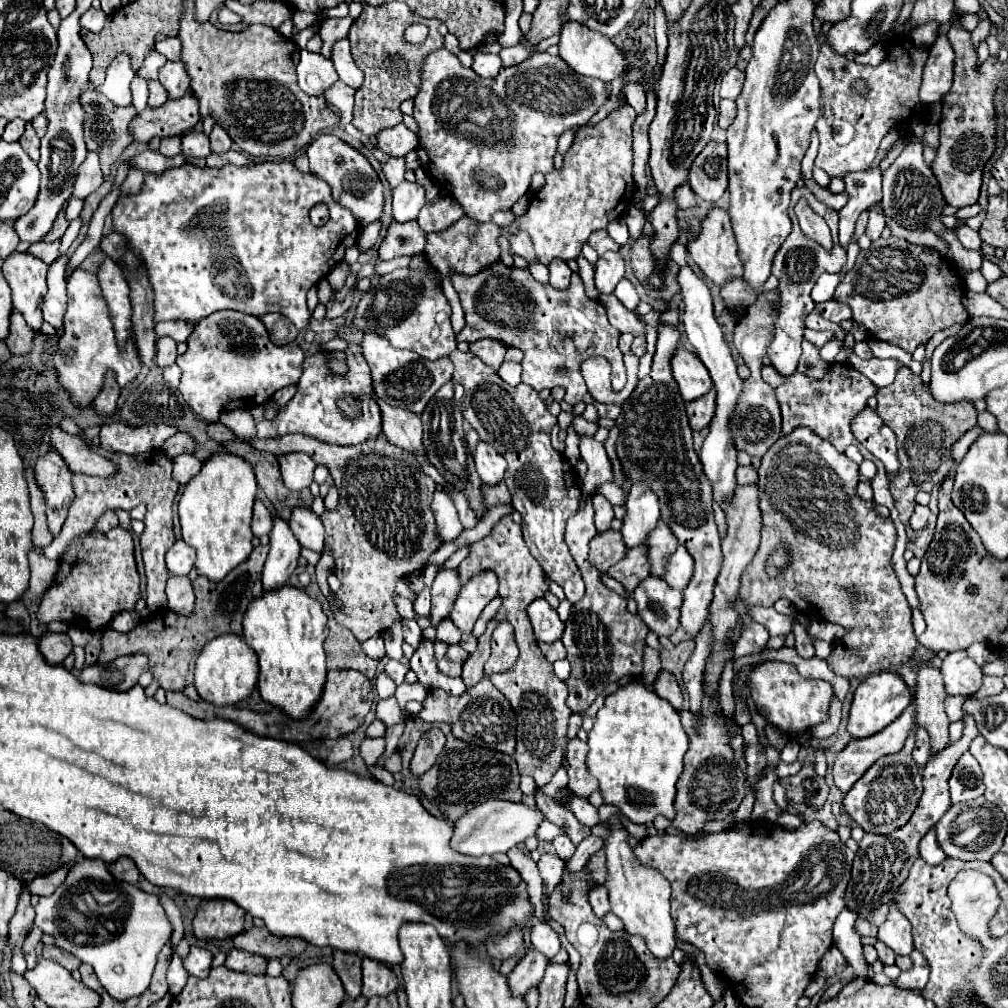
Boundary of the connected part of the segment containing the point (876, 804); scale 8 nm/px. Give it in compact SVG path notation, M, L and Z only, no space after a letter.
M910 731L902 751L880 757L846 793L844 809L866 833L888 835L900 829L912 817L912 811L916 809L918 799L922 795L922 771L912 761L910 755L912 749L914 749L914 731Z

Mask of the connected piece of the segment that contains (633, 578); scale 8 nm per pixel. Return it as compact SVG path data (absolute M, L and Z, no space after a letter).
M644 545L634 547L632 551L626 553L626 557L622 561L618 561L616 565L612 565L608 569L608 575L614 577L616 581L620 581L628 593L632 593L636 589L636 585L650 575L650 563L648 563L646 551L648 551L648 547L644 547Z

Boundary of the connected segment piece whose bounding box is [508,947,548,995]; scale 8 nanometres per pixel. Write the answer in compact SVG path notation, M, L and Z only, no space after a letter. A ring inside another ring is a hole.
M532 947L528 955L516 965L516 969L508 975L508 983L512 987L514 995L526 995L526 991L540 983L544 977L544 969L548 965L548 959L542 951Z

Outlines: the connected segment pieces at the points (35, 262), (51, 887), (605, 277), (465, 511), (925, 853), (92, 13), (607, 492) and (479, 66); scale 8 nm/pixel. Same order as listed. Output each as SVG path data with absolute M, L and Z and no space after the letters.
M12 253L8 259L4 259L2 265L4 279L8 281L8 287L12 289L12 305L16 311L20 311L26 319L26 323L38 331L42 325L42 299L46 295L46 273L48 265L34 257L32 253Z
M74 863L64 865L64 867L52 871L52 873L48 873L48 875L40 875L40 877L32 879L32 881L28 883L30 893L32 893L32 895L52 895L52 893L56 891L56 887L60 887L60 885L66 881L66 875L68 875L68 871L70 871L72 865L74 865Z
M608 251L596 261L596 289L612 293L616 283L624 277L624 257L620 251Z
M454 493L454 505L458 509L458 517L460 517L460 523L464 529L470 529L470 527L476 527L476 515L474 511L468 507L468 501L464 499L462 493Z
M930 829L930 831L922 837L922 841L920 841L920 855L922 855L924 859L928 859L930 865L938 865L938 863L942 863L942 861L946 859L946 855L944 855L938 839L936 839L936 831L934 831L934 829Z
M90 7L82 17L80 17L80 25L92 33L100 33L102 27L104 27L104 21L106 21L106 13L100 9L94 9Z
M606 483L604 487L600 487L600 491L598 493L602 493L612 505L622 505L624 503L624 499L626 499L626 491L624 489L620 489L616 483Z
M478 53L478 55L474 55L472 69L480 77L496 77L500 67L502 67L502 61L500 61L498 55L492 55L492 53Z

